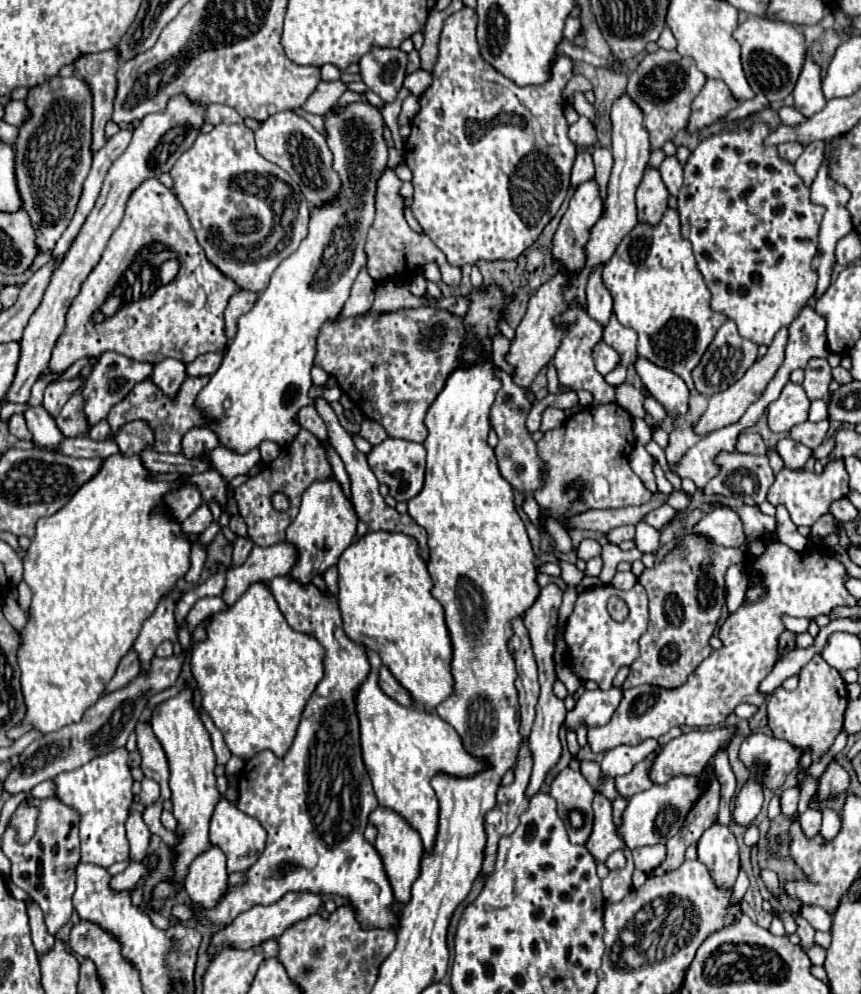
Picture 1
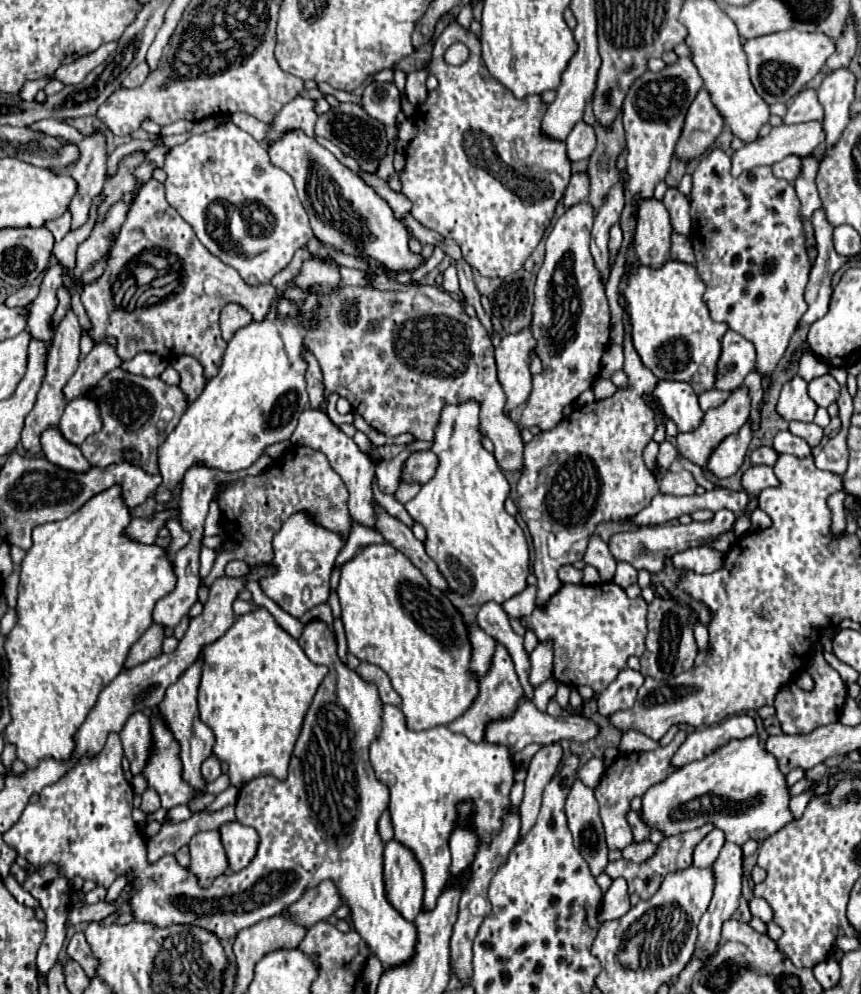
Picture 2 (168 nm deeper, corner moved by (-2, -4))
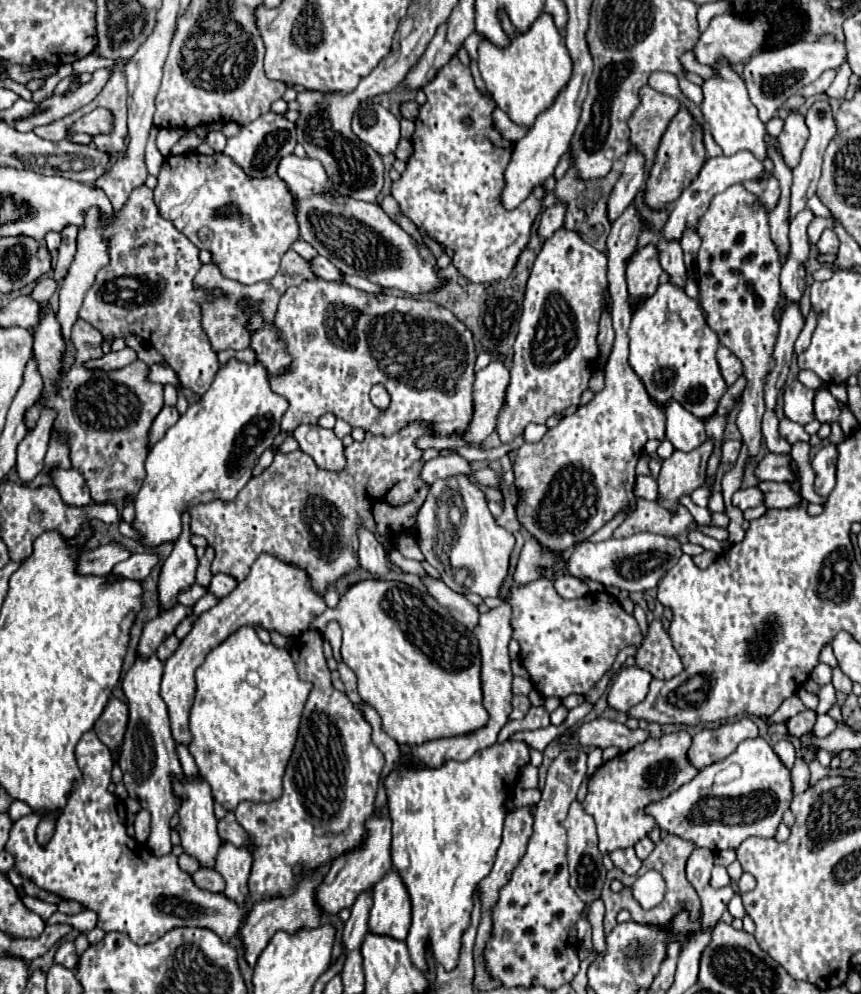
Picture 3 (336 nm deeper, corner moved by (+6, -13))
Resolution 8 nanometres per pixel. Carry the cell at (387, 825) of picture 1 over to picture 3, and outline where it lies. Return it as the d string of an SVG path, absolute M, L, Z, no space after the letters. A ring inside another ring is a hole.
M390 869L372 887L372 909L368 927L372 933L406 939L412 917L412 903L404 881L396 869Z

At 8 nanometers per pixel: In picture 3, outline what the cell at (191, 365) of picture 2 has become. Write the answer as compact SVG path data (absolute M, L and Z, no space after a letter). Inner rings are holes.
M168 405L158 413L158 417L154 419L152 429L150 429L150 447L164 437L166 429L172 427L172 425L178 421L178 417L180 417L180 415L178 415L178 409L176 409L176 407L168 407Z

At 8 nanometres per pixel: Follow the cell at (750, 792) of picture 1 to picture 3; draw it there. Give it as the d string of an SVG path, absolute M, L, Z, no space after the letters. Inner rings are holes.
M756 737L742 741L734 753L700 769L698 775L692 781L684 783L678 791L650 803L646 807L646 813L656 819L660 831L668 831L672 835L692 841L696 847L706 847L716 853L722 849L738 849L738 845L748 837L774 837L782 821L782 813L790 807L790 791L790 771L782 765L772 747L762 737Z

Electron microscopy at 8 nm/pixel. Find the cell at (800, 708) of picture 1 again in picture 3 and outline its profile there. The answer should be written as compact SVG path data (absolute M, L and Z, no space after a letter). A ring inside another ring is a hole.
M804 709L802 713L788 717L784 721L784 725L788 729L788 737L794 737L794 739L800 739L804 733L812 731L814 723L816 723L816 711L812 711L812 709Z

